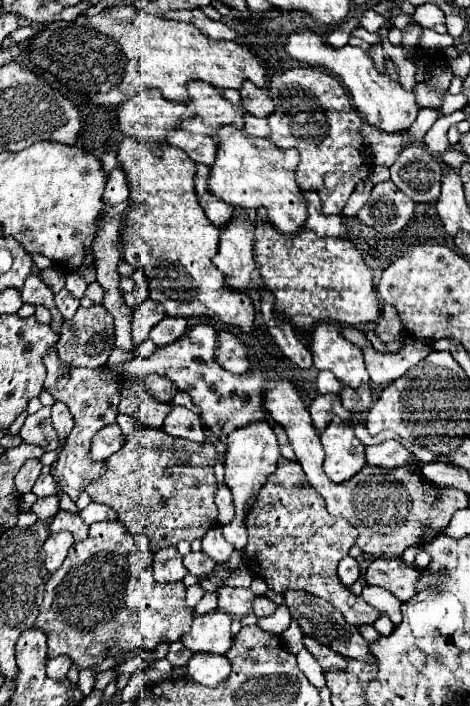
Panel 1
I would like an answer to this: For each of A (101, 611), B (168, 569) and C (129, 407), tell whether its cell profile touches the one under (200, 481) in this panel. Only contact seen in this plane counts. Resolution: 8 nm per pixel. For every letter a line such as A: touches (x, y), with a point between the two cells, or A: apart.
A: touches (136, 534)
B: touches (164, 547)
C: touches (153, 426)

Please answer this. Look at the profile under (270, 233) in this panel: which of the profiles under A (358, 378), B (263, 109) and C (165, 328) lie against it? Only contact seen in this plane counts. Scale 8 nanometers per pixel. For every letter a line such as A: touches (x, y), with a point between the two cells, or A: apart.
A: touches (326, 322)
B: apart
C: apart

